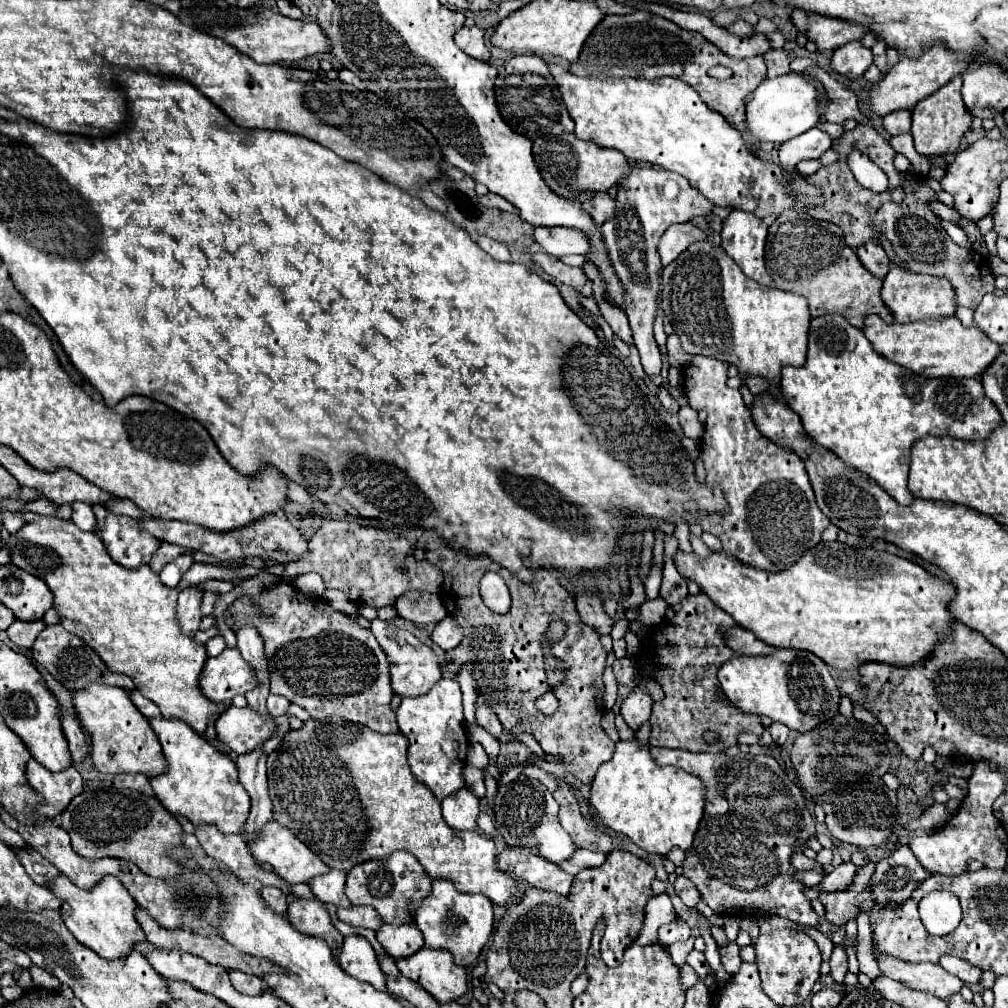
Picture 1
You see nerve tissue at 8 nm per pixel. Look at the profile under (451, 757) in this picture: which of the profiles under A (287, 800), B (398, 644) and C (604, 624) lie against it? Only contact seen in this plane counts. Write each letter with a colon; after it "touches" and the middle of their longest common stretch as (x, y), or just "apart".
A: touches (412, 773)
B: touches (423, 694)
C: apart

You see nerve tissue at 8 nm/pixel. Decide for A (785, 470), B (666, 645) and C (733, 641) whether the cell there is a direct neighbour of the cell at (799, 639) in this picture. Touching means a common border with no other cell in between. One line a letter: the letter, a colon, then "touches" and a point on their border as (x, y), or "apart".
A: touches (767, 570)
B: touches (720, 607)
C: touches (756, 635)

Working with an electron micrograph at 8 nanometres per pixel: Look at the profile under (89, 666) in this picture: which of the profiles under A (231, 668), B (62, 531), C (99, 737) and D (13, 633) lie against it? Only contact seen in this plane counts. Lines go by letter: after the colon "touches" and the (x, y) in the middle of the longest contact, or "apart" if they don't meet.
A: apart
B: touches (97, 654)
C: touches (103, 683)
D: touches (37, 636)

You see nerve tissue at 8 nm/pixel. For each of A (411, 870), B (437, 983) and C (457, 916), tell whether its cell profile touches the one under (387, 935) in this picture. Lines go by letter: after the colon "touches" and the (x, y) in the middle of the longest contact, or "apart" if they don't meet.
A: touches (398, 925)
B: touches (411, 954)
C: touches (421, 933)

